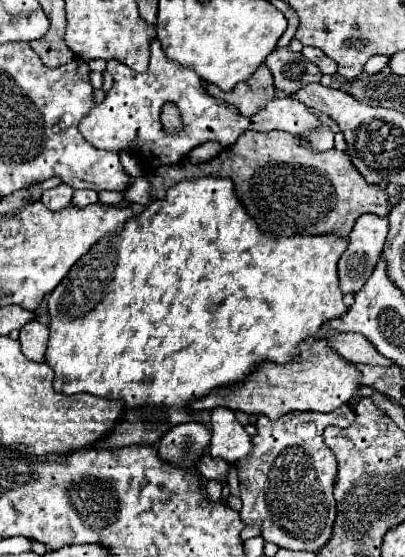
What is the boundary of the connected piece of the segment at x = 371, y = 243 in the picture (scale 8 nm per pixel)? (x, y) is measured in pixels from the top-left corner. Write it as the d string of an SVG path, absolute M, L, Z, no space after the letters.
M362 215L352 233L350 243L338 263L340 287L344 293L356 293L370 279L388 235L388 219L378 215Z

